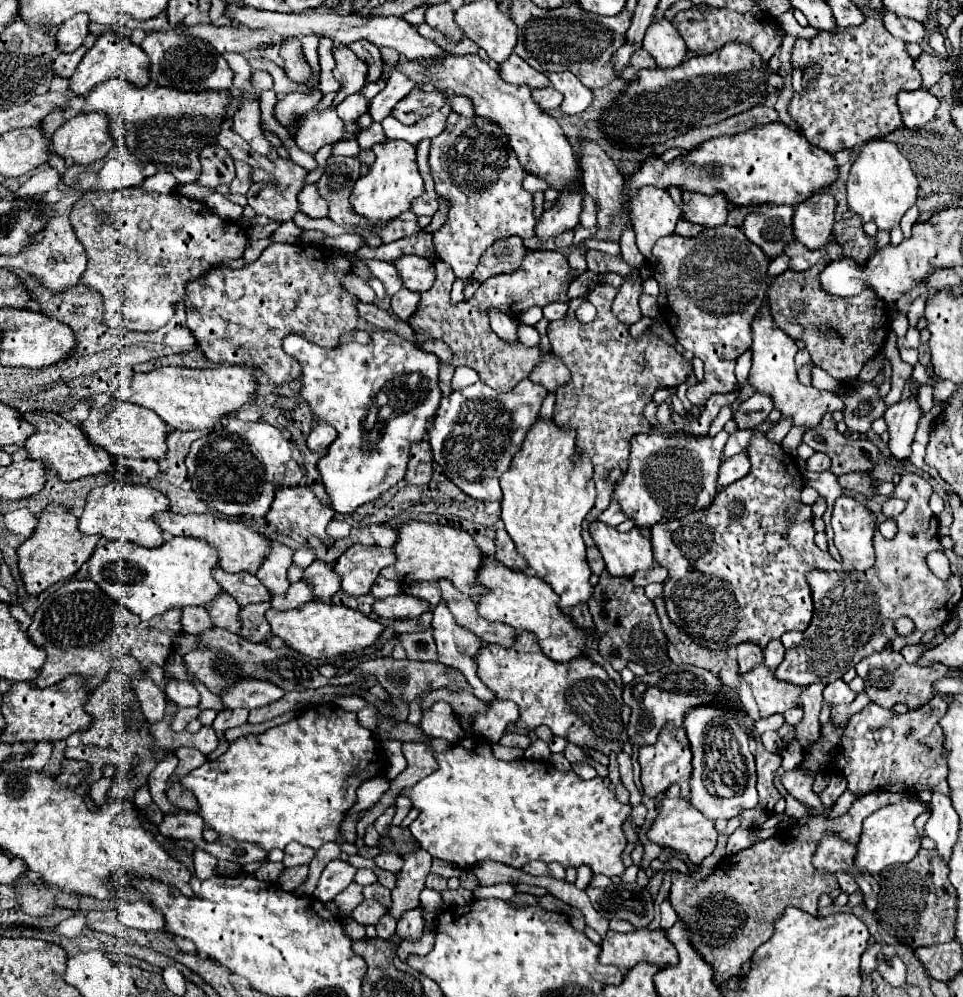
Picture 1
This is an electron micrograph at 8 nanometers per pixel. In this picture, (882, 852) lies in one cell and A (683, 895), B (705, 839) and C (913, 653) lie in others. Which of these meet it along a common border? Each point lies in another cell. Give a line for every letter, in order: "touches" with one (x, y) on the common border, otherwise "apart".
A: touches (874, 812)
B: apart
C: apart

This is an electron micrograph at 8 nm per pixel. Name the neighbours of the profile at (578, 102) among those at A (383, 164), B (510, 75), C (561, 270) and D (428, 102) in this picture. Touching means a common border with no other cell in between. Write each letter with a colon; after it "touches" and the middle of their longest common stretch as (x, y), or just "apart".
A: apart
B: touches (548, 79)
C: apart
D: apart

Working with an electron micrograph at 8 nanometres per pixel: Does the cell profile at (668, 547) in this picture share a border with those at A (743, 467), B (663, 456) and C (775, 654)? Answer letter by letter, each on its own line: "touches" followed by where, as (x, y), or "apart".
A: touches (742, 476)
B: touches (690, 512)
C: touches (769, 641)

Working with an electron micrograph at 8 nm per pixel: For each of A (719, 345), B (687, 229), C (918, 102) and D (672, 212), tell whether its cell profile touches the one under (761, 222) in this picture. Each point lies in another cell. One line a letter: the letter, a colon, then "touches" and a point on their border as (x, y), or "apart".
A: touches (755, 243)
B: apart
C: apart
D: apart

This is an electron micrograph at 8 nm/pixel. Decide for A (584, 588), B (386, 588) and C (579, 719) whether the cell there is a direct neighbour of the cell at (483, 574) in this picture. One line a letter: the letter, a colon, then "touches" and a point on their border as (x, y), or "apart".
A: touches (551, 588)
B: apart
C: touches (546, 654)

